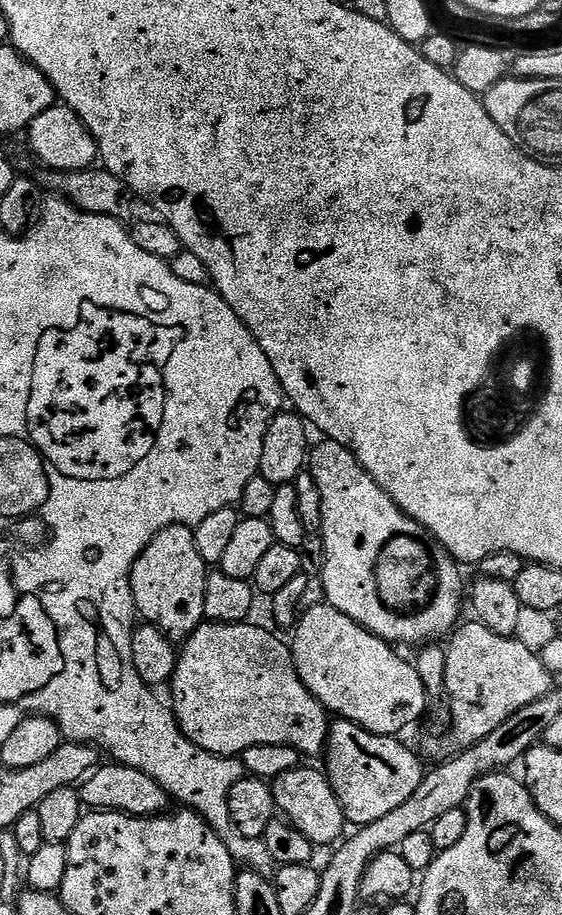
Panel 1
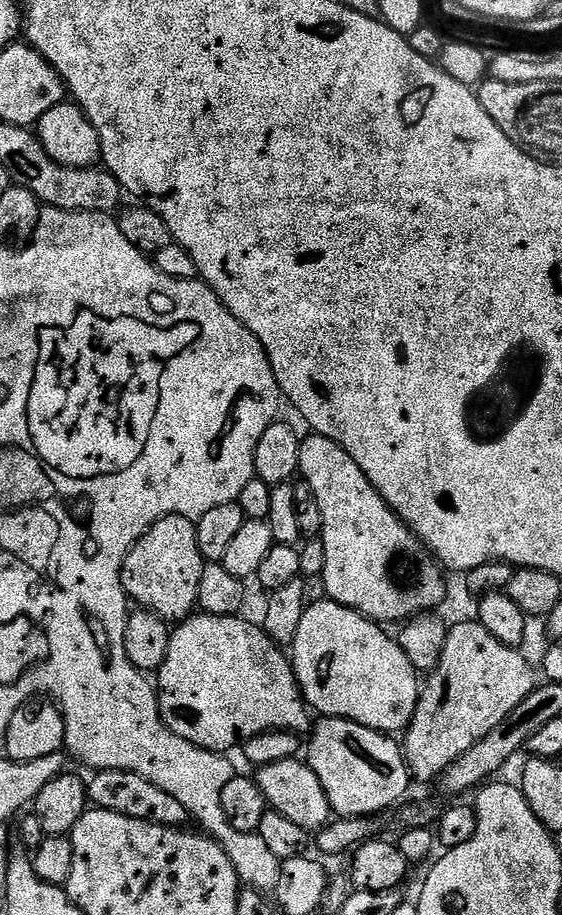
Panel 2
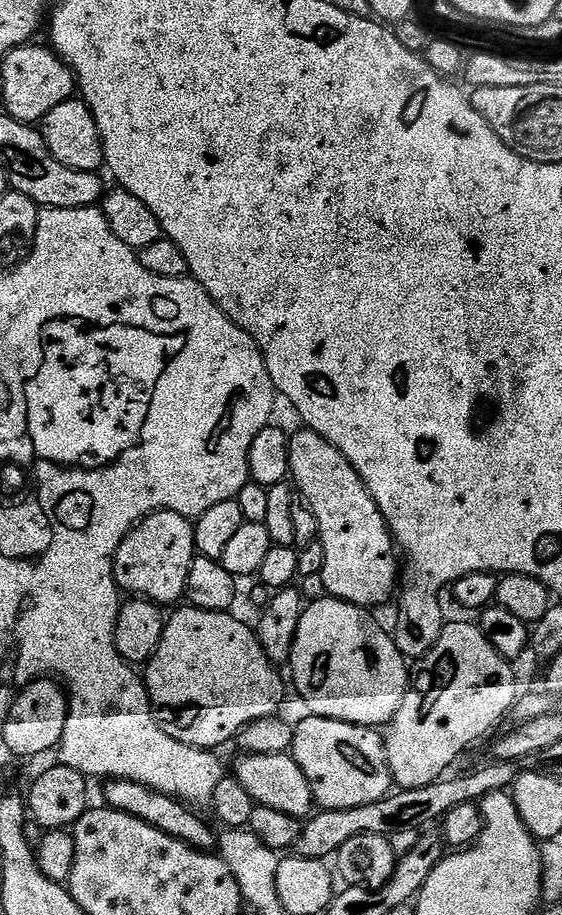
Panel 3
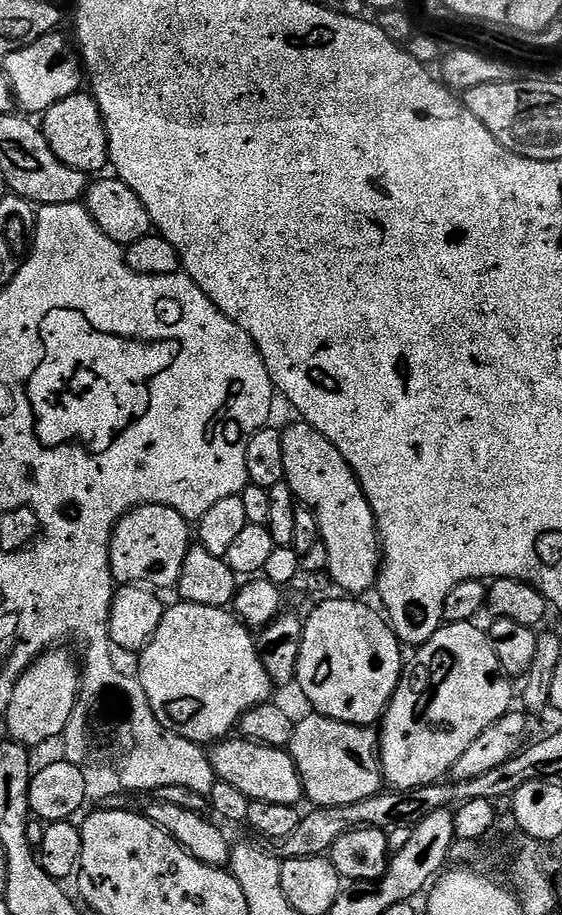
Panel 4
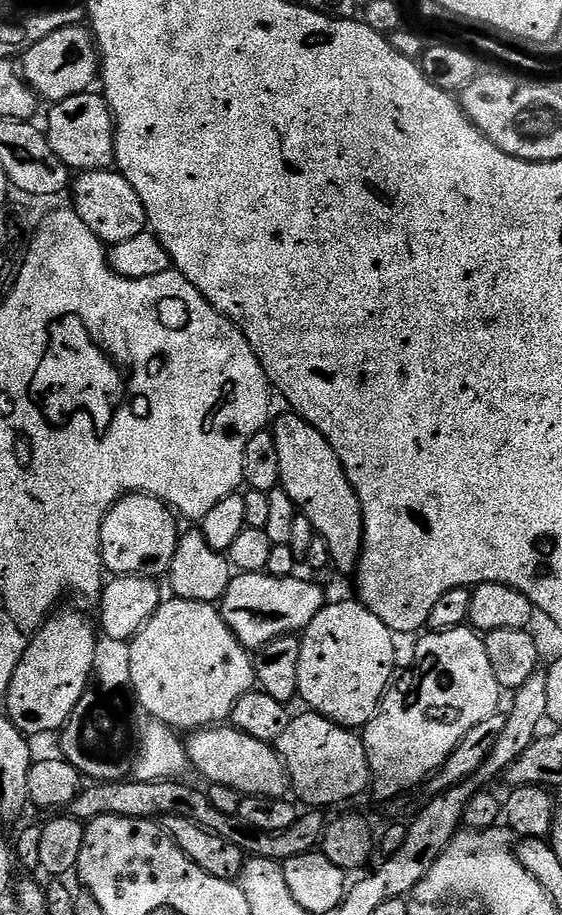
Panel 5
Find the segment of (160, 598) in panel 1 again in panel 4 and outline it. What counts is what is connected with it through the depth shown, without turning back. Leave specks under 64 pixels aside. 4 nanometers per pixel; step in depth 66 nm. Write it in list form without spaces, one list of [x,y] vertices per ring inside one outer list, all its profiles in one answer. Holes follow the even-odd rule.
[[[147,504],[128,512],[116,524],[110,542],[113,581],[120,586],[139,584],[153,590],[175,589],[180,582],[182,562],[186,562],[186,554],[194,544],[188,528],[189,521],[170,506]]]

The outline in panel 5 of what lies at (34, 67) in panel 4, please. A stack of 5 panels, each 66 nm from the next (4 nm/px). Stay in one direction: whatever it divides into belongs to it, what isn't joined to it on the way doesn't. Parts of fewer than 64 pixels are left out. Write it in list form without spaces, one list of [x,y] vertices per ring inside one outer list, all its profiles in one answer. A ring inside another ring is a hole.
[[[87,27],[63,28],[54,30],[54,34],[46,34],[42,42],[24,51],[22,75],[41,101],[48,100],[47,102],[57,104],[66,98],[74,98],[74,94],[89,91],[97,83],[100,58],[96,41]]]

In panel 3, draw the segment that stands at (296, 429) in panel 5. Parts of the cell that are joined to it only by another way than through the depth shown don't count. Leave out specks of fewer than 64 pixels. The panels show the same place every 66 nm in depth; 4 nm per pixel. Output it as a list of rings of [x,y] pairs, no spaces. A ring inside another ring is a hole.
[[[299,430],[290,436],[290,470],[288,475],[299,499],[318,518],[320,534],[318,539],[326,550],[326,566],[322,573],[328,596],[356,604],[359,608],[375,609],[375,604],[384,604],[395,597],[398,592],[398,581],[402,576],[401,565],[396,565],[398,549],[392,539],[392,531],[382,518],[382,510],[374,502],[370,490],[362,482],[358,470],[326,438],[311,430]]]

